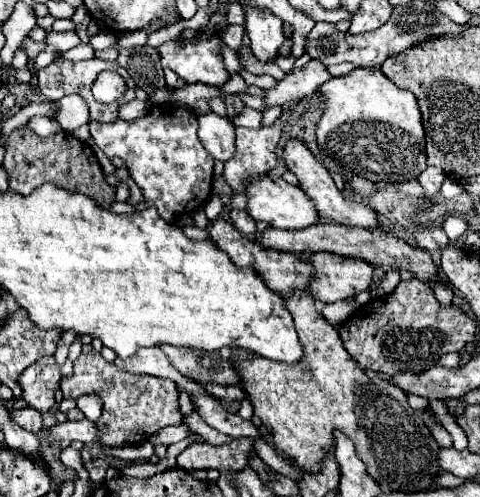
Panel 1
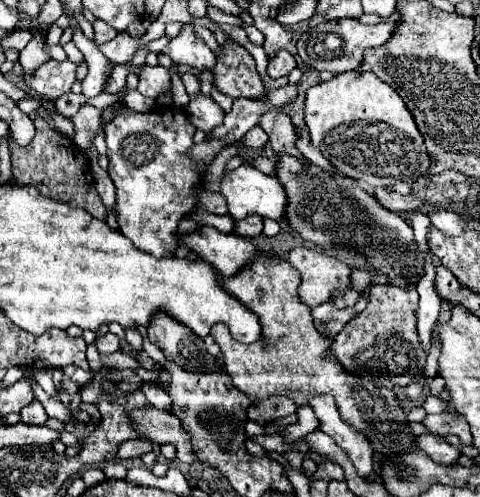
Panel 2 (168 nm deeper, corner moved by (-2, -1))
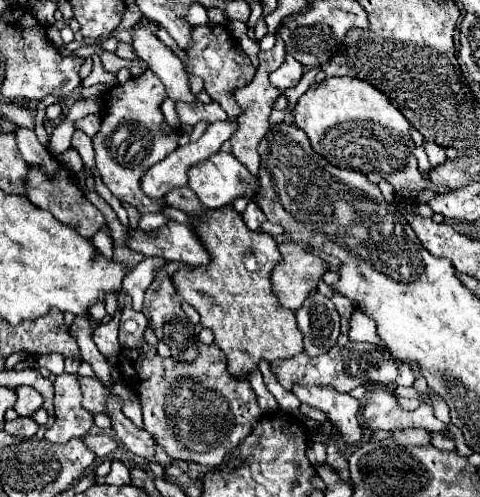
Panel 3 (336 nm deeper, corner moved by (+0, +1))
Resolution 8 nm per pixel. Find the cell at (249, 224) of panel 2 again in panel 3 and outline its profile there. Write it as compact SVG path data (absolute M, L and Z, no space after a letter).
M250 202L250 204L248 204L248 208L244 210L242 218L244 218L244 224L246 224L250 230L260 230L262 222L266 220L264 212L262 212L254 202Z

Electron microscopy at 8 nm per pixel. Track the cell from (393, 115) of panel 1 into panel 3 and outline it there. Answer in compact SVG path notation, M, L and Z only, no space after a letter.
M324 78L300 96L292 116L294 124L308 134L314 152L332 166L358 170L374 184L386 180L400 196L416 196L420 190L430 188L418 172L408 120L368 82L358 78Z

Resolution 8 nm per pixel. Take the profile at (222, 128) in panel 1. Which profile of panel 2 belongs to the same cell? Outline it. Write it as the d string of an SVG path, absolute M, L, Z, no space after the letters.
M198 94L194 100L190 100L188 104L188 116L190 122L194 122L194 126L202 132L212 132L216 126L222 124L222 116L224 110L208 96Z

